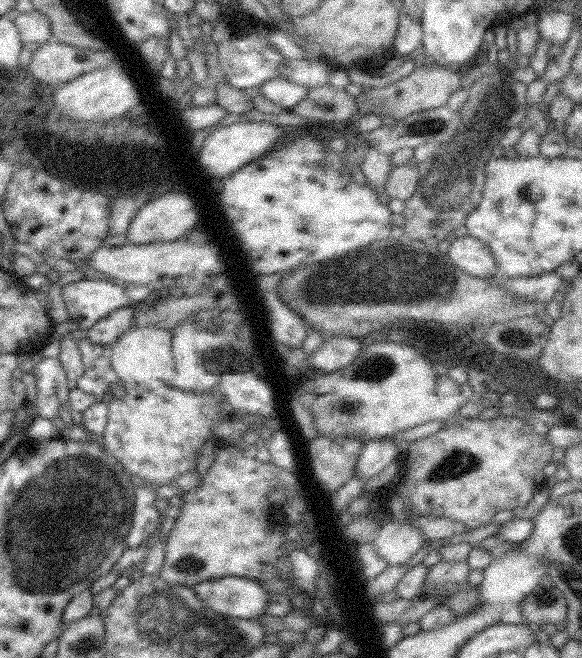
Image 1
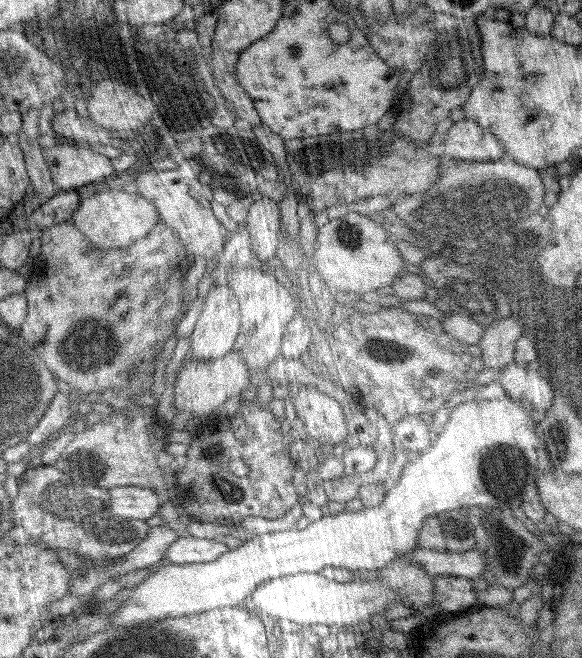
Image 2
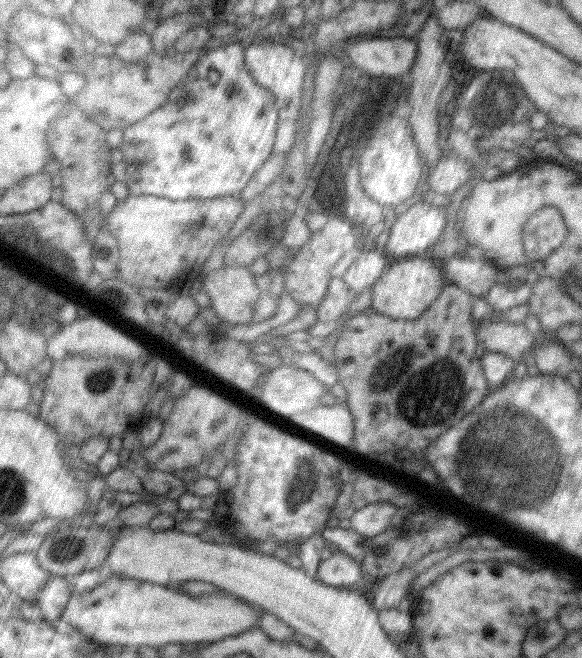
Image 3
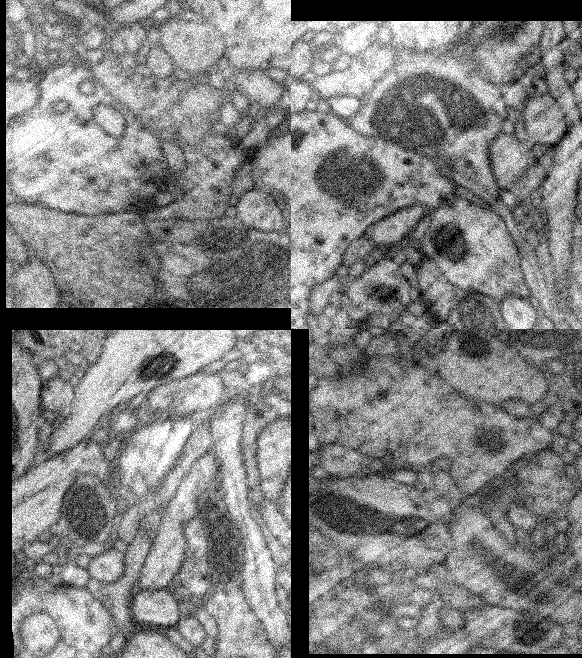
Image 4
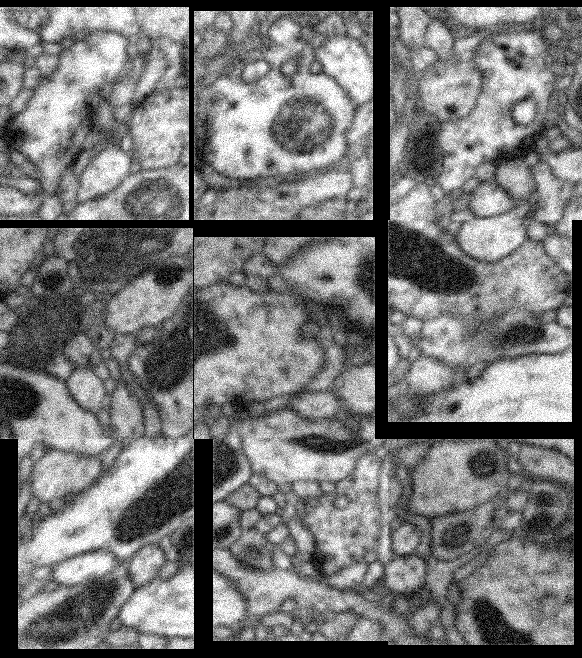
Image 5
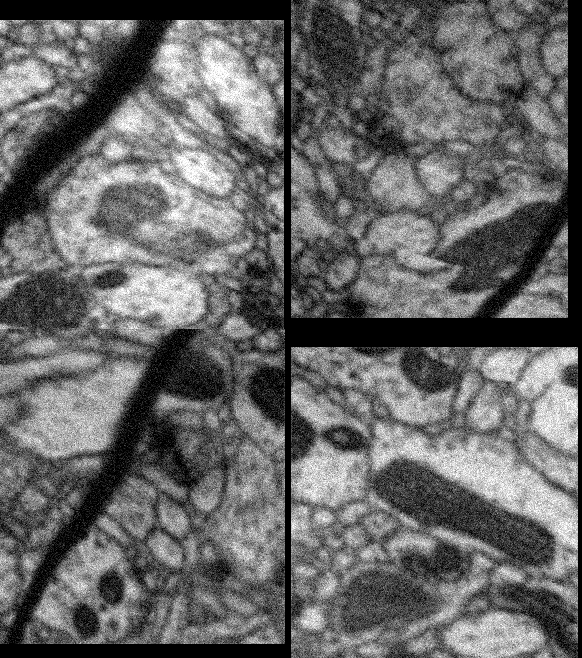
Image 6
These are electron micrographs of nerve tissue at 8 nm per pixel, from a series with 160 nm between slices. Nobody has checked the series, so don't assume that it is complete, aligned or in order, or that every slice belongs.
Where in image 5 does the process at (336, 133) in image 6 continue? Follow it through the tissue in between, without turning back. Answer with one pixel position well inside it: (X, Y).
(573, 166)

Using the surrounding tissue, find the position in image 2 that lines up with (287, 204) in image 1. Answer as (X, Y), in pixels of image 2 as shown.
(308, 77)

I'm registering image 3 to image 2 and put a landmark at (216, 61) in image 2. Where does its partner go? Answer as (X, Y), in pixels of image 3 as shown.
(290, 112)

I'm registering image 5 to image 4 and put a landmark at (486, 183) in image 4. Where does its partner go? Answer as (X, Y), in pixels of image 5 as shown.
(431, 412)

